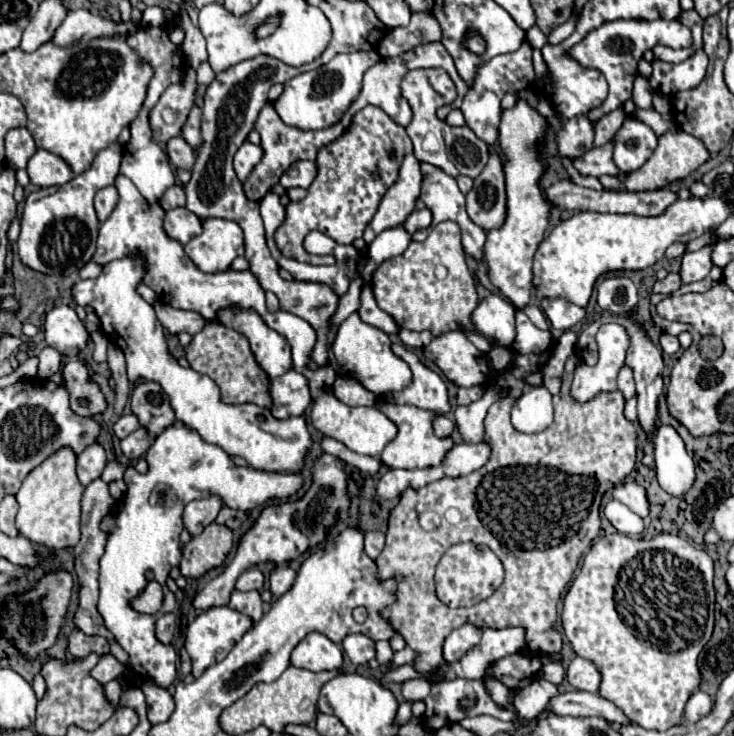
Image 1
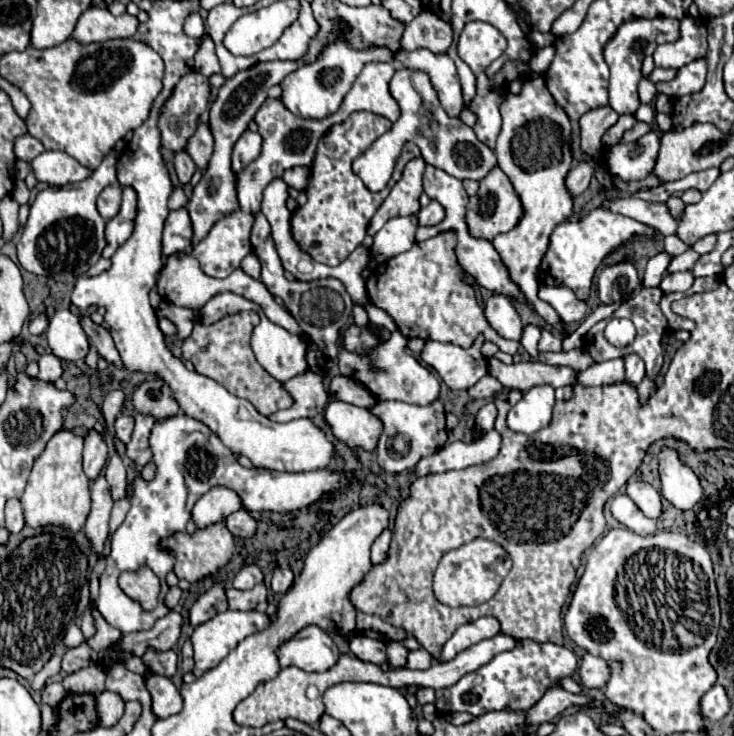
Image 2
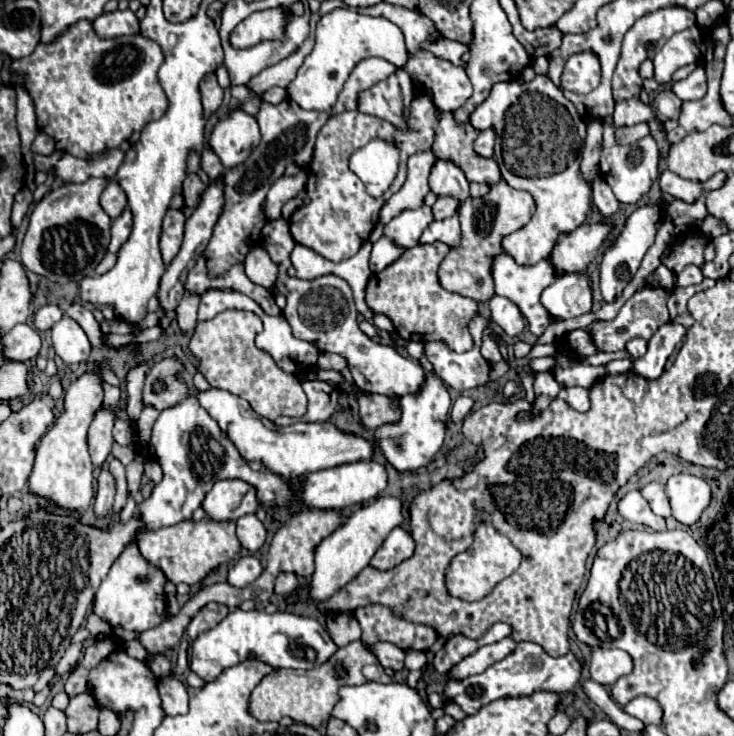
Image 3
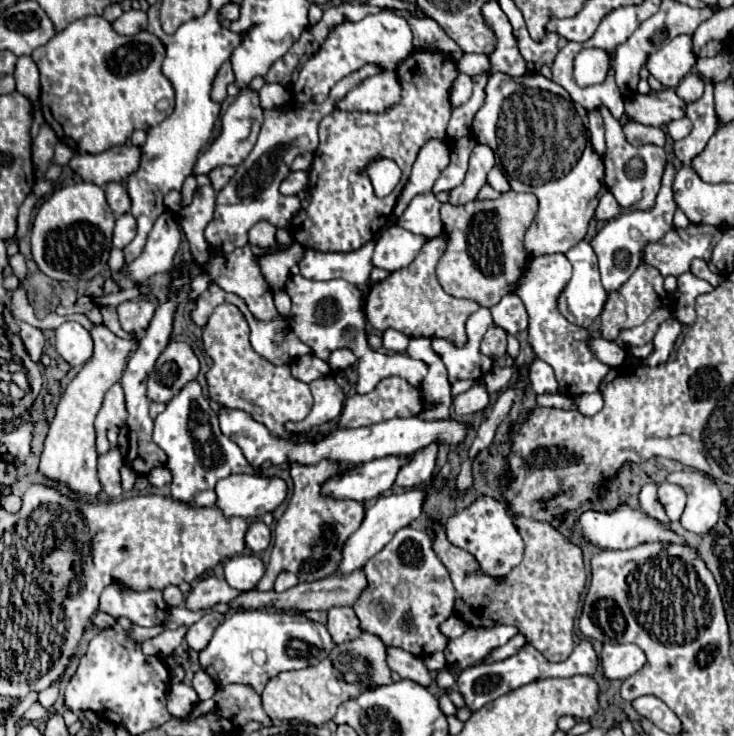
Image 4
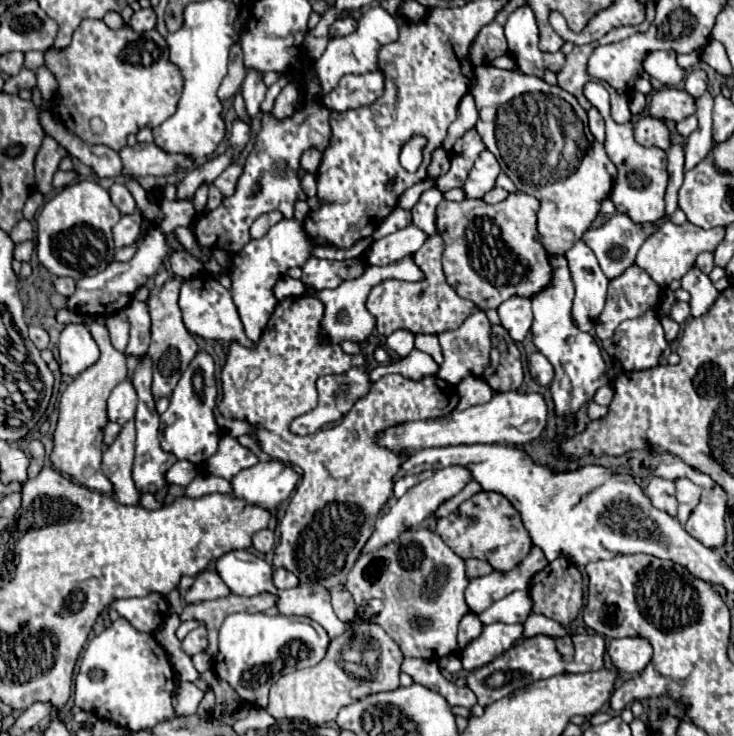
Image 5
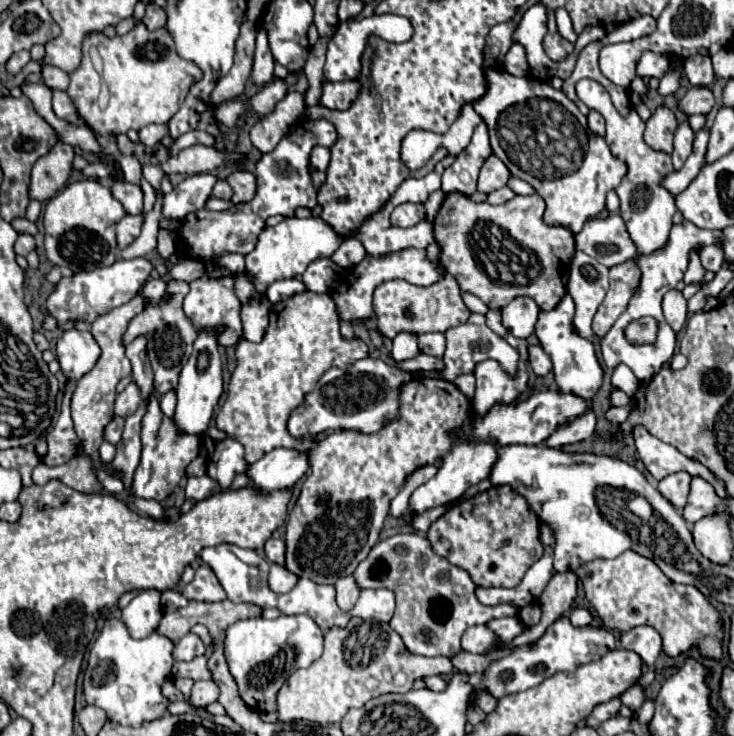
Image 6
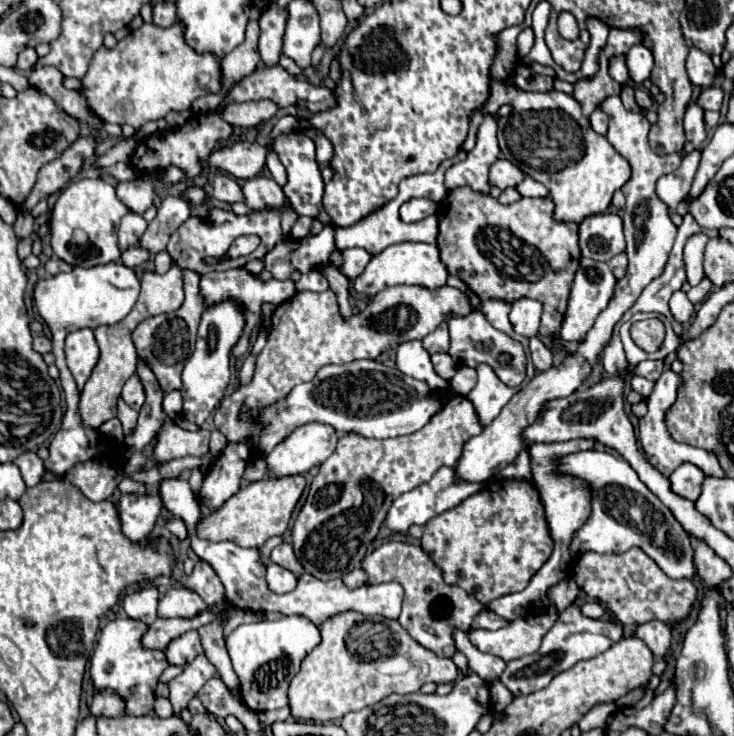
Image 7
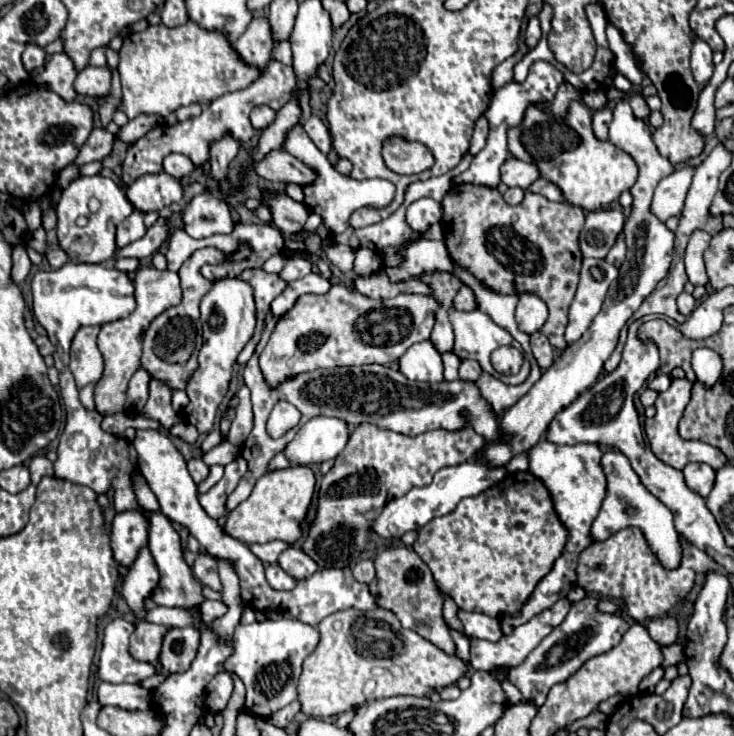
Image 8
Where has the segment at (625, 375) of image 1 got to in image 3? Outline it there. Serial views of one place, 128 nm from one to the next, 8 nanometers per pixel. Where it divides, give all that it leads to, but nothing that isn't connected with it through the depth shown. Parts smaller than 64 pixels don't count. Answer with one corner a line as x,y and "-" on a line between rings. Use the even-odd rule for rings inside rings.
636,336
636,340
628,340
628,344
626,344
626,350
630,352
632,360
636,360
636,358
640,358
640,356
644,354
646,346
648,346
648,342
646,342
646,340
640,340
640,336

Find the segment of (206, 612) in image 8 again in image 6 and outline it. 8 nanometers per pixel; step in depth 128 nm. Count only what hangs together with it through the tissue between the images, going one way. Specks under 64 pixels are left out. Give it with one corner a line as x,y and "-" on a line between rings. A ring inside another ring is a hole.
166,590
162,594
162,606
170,612
170,610
176,610
176,608
184,608
184,604
190,604
190,600
180,594
178,590

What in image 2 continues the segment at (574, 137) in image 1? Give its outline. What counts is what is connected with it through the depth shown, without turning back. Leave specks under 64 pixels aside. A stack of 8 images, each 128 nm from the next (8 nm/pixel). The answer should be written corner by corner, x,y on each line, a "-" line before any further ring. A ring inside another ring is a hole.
602,106
592,112
586,112
580,118
580,148
588,156
596,156
602,148
604,132
608,128
612,128
612,124
616,124
618,118
620,118
620,114
612,112
610,106

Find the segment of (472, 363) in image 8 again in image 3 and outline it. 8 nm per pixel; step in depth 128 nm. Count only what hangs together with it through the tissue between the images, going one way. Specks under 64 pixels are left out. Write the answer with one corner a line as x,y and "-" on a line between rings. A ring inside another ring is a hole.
460,396
460,398
454,402
454,406
452,406
450,418
452,418
454,422
464,420
464,418
470,414
472,406
474,406
474,400
472,400
472,398
468,398
468,396

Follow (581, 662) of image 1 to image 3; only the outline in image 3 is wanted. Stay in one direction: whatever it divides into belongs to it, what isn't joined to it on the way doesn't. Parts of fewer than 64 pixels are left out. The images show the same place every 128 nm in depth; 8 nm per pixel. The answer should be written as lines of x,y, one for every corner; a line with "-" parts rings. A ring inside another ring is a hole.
598,648
592,652
590,676
592,680
612,686
618,678
632,672
632,656
618,648

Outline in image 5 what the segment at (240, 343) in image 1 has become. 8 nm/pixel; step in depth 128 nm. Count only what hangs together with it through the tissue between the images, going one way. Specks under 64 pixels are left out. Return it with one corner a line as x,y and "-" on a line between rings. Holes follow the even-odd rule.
298,296
298,298
286,298
280,300
278,306
272,312
272,318
262,332
260,346
254,348
244,348
236,342
232,342
228,360
222,368
222,402
218,406
220,414
224,418
236,418
236,420
246,420
262,448
262,452
270,454
272,458
288,460
290,464
302,468
302,480
296,488
294,498
290,500
290,506
286,510
286,516
282,518
278,530
280,530
280,542
274,552
274,566
284,566
292,570
300,582
310,582
310,584
320,584
324,588
332,588
340,582
346,580
348,572
352,570
354,562
364,550
364,544
368,542
368,536
372,536
372,528
376,526
376,516
380,516
384,504
392,496
392,486
396,472
400,470
400,464
408,460
410,454
402,452
388,452
382,448
376,448
376,432
380,428
388,428
388,424
404,424
404,420
432,420
446,416
458,406
458,394
456,386
440,380
438,376
428,376
424,380
408,380
400,374
388,374
380,378
370,390
368,396
358,400
350,414
342,418
340,424
320,430
310,436
296,436
290,432
292,420
300,415
314,409
318,403
316,381
324,374
344,374
348,368
358,366
358,354
346,354
342,352
340,344
332,344
324,338
320,320
324,318
324,304
316,296
-
302,536
314,536
314,554
310,552
310,572
306,572
306,562
308,562
308,548
302,544

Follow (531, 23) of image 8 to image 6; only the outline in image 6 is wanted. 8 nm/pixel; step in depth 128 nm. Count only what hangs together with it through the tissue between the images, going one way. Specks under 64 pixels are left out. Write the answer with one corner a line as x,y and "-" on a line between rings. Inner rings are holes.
512,44
512,48
508,50
508,56
504,58
504,68
512,76
528,76
528,60
526,60
524,48
520,48
520,44

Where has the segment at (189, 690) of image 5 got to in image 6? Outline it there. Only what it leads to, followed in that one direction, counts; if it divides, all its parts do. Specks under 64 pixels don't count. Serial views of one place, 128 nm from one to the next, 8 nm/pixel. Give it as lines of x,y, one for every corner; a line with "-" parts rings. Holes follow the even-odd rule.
212,680
194,682
192,704
196,704
196,706
208,706
208,704
216,702
218,696
220,696
220,688
216,686
216,682
212,682

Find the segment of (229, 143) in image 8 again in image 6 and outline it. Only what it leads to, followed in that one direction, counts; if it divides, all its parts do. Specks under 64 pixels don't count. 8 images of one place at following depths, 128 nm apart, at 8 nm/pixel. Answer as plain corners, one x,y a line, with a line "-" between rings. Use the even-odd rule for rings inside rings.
218,180
218,182
214,184
212,196
222,198
222,200
230,200
230,198
232,198
232,188
230,188
230,184
226,184
226,180

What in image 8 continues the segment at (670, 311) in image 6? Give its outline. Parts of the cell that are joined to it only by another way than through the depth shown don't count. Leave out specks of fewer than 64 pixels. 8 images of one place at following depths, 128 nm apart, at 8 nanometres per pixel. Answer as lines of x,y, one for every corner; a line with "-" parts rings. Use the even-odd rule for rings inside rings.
682,292
682,294
678,296
678,310
680,310
684,316
688,316
688,314
694,310
694,306
696,306
696,300
694,300
692,294

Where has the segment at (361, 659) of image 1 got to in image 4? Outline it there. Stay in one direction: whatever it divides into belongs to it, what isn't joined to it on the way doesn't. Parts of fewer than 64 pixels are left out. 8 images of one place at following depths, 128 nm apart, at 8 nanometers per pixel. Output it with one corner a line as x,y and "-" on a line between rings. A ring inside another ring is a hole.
388,648
388,666
394,672
398,672
402,678
414,680
424,687
428,687
434,682
424,660
418,656
412,656
410,652
404,652
400,648

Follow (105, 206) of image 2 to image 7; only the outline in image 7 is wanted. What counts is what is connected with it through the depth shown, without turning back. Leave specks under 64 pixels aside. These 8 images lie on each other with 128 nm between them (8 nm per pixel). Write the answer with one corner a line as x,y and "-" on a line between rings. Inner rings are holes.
136,178
132,182
120,182
116,186
118,198
136,214
144,214
150,206
158,202
158,194
148,180

